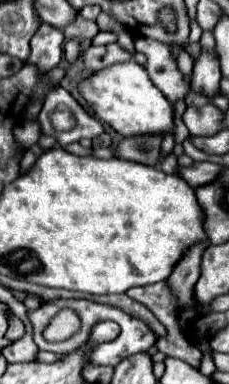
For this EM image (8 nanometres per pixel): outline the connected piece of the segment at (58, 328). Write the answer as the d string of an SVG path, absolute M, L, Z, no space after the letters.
M63 308L57 312L57 318L51 322L51 342L61 342L65 338L71 338L81 328L81 320L77 318L77 312L71 308Z

